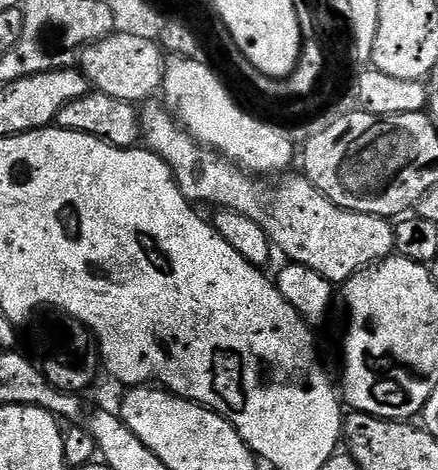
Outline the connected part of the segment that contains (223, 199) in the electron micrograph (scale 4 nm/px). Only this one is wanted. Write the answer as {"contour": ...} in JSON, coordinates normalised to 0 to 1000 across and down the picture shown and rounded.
{"contour":[[[333,226],[320,238],[326,304],[395,364],[395,383],[443,434],[489,432],[489,443],[543,449],[573,462],[614,500],[660,560],[701,564],[763,606],[783,606],[813,577],[884,551],[902,534],[900,477],[868,457],[795,449],[765,436],[694,370],[644,379],[632,400],[603,398],[575,370],[466,313],[386,243],[374,226]]]}

